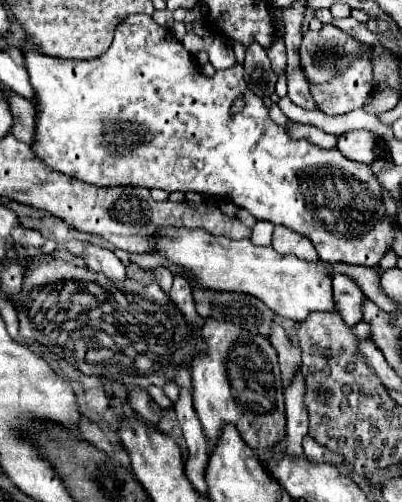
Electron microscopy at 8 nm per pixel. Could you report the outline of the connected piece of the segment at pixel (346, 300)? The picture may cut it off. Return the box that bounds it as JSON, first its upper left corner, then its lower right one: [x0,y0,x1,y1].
[332,274,364,326]

